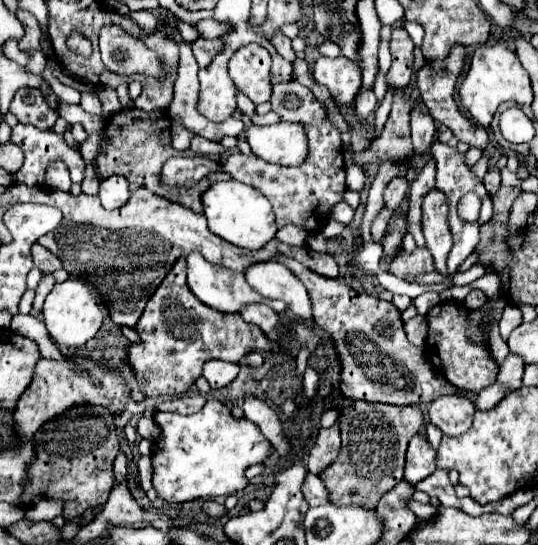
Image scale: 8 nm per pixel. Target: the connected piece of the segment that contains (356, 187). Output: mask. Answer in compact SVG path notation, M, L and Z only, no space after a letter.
M348 165L346 167L346 185L350 191L360 191L364 187L366 175L358 165Z

